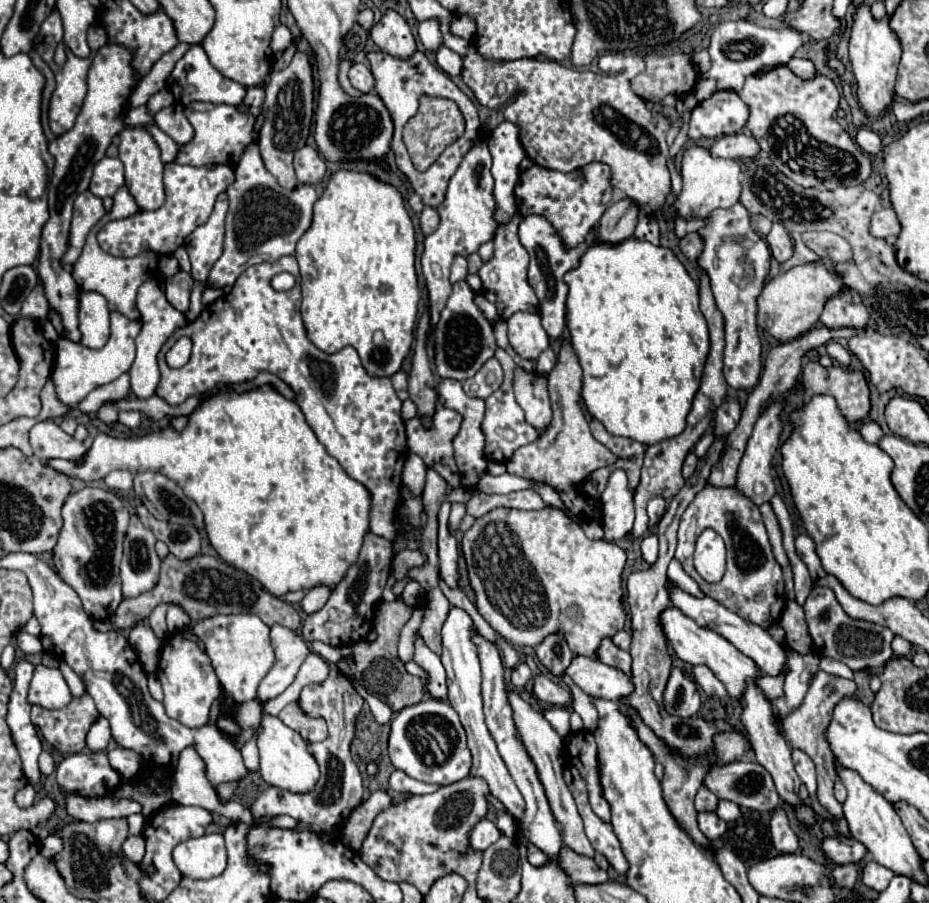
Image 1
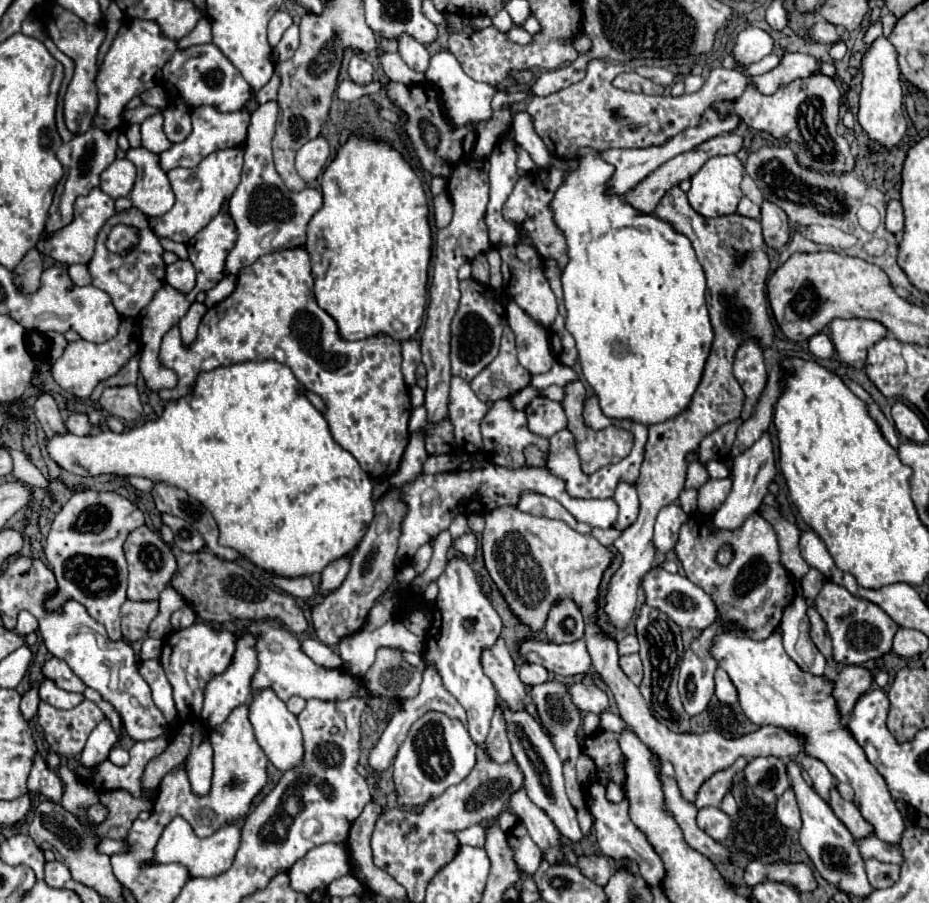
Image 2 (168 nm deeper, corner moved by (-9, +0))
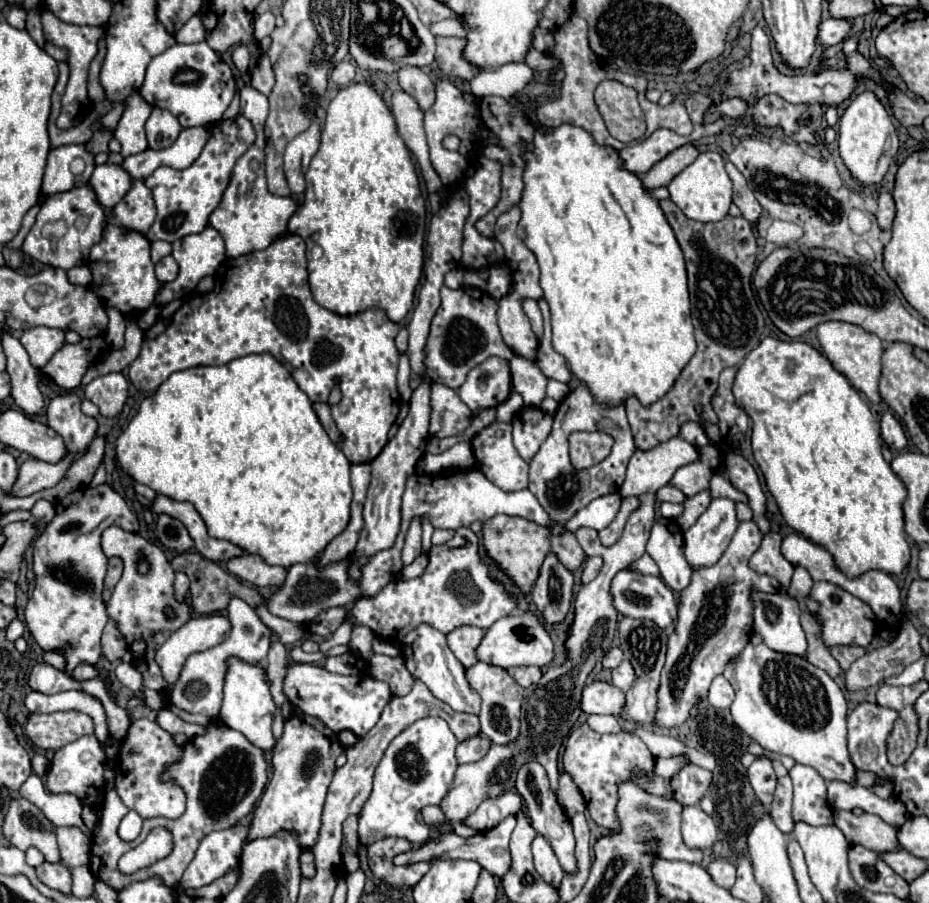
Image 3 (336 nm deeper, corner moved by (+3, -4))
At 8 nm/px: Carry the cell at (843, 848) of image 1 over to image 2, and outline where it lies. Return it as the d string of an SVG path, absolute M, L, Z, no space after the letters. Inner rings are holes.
M876 835L858 839L856 845L858 845L860 855L862 855L864 861L878 859L878 861L884 861L884 863L896 863L896 865L902 863L902 851L900 851L900 847L890 845L890 843L884 843Z

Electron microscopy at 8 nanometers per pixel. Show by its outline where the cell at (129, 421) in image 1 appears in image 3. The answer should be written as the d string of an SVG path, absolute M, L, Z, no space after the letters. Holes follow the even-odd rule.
M122 373L100 375L86 385L86 399L100 407L104 417L116 417L128 397L128 381Z

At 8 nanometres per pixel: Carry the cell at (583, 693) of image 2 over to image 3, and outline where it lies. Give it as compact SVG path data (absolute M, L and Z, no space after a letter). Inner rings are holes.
M594 681L584 687L582 711L596 715L618 715L624 707L624 693L610 681Z

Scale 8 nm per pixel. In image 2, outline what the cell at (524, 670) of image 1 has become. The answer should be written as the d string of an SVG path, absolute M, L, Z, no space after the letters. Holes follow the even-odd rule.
M524 663L520 667L518 675L520 675L522 683L528 685L528 687L534 687L534 685L540 685L540 683L548 681L548 671L540 665L534 665L534 663Z

